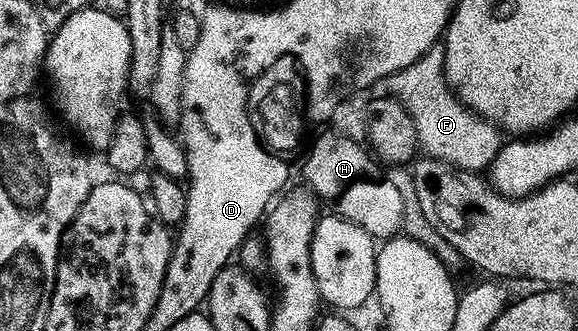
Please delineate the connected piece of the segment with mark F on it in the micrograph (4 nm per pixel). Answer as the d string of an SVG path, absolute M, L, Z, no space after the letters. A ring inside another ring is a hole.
M428 49L411 67L387 75L371 86L377 99L396 99L413 116L417 127L418 146L428 156L446 161L461 171L481 171L493 164L502 147L503 133L494 122L474 112L454 93L445 78L445 50Z

